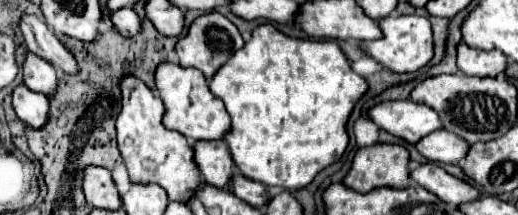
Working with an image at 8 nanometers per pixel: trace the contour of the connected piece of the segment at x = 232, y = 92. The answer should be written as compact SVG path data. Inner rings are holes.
M270 22L256 26L252 38L210 80L210 90L224 100L232 120L226 144L240 174L264 186L280 186L284 190L308 186L322 168L342 156L348 146L346 120L366 88L366 80L350 70L346 56L334 40L292 38Z

